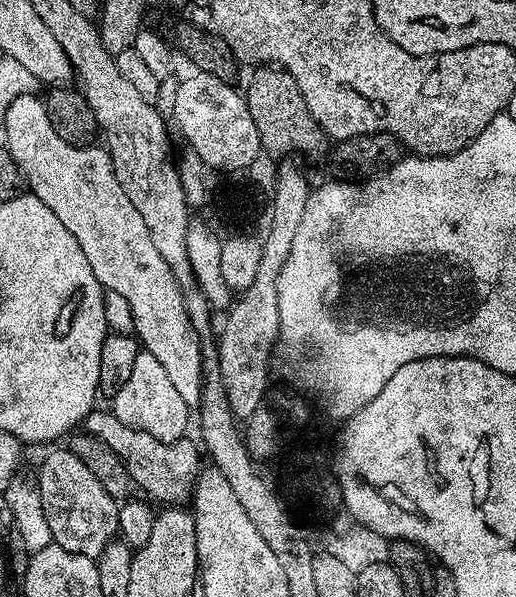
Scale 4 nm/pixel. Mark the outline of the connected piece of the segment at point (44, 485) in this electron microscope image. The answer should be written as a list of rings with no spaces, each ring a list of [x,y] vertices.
[[[70,448],[50,451],[41,460],[40,474],[35,475],[35,480],[42,492],[42,512],[46,512],[46,524],[50,524],[53,543],[66,548],[66,552],[99,559],[100,553],[113,542],[118,534],[120,506],[117,499],[112,498],[110,492],[106,492],[106,488],[102,488],[102,484],[98,484],[94,472],[90,472],[90,468],[86,468],[86,464],[82,464],[82,460],[78,460],[78,456],[74,456],[74,452]]]

